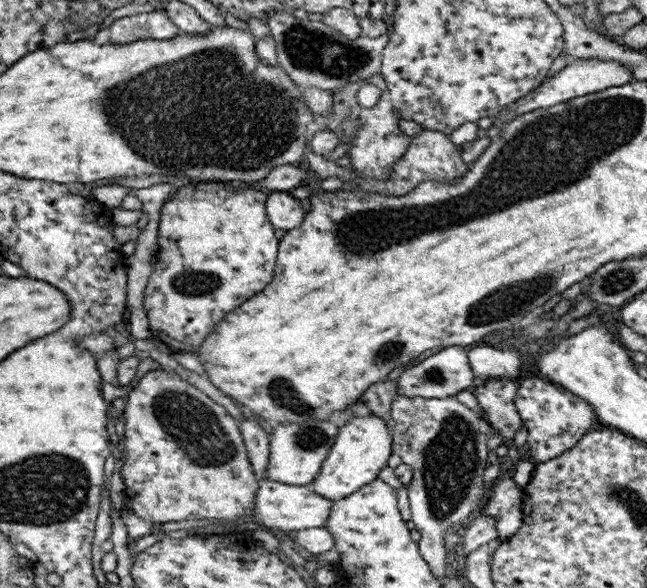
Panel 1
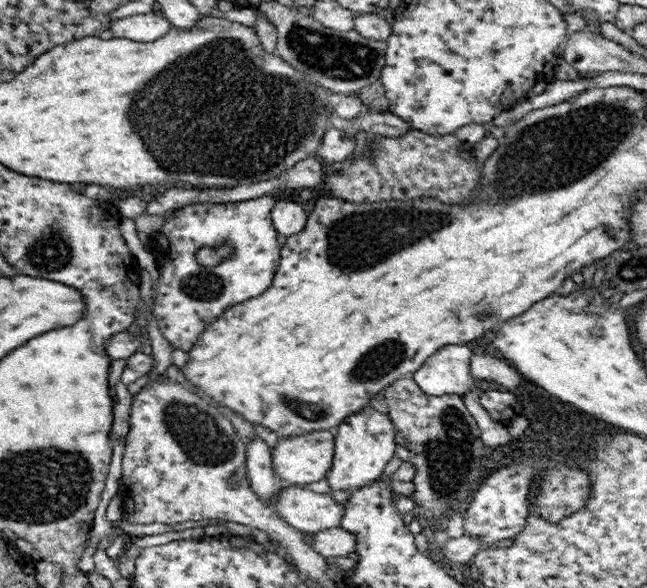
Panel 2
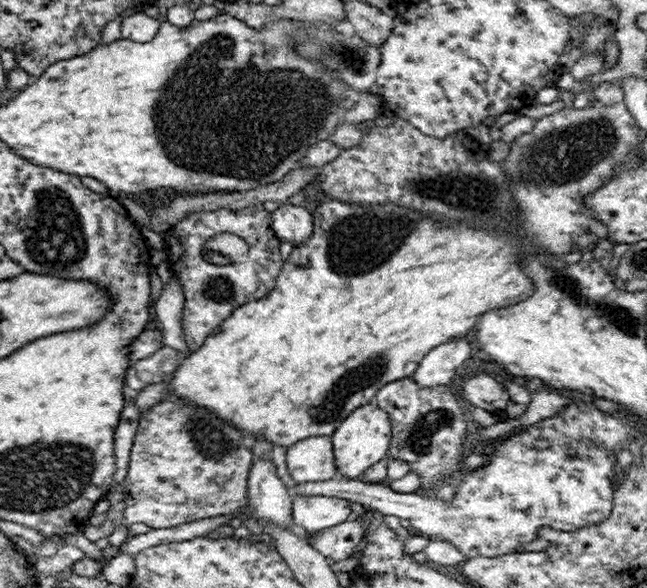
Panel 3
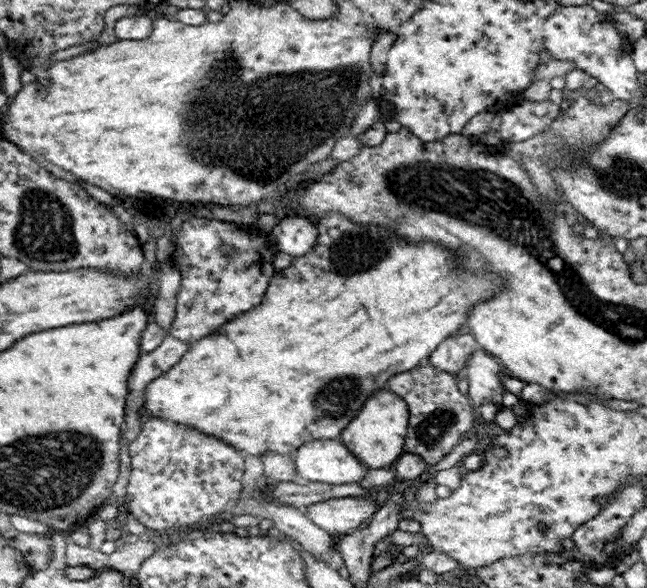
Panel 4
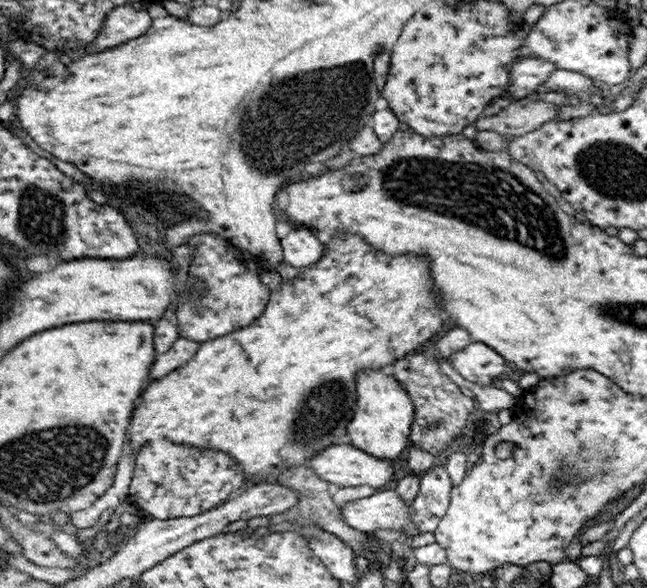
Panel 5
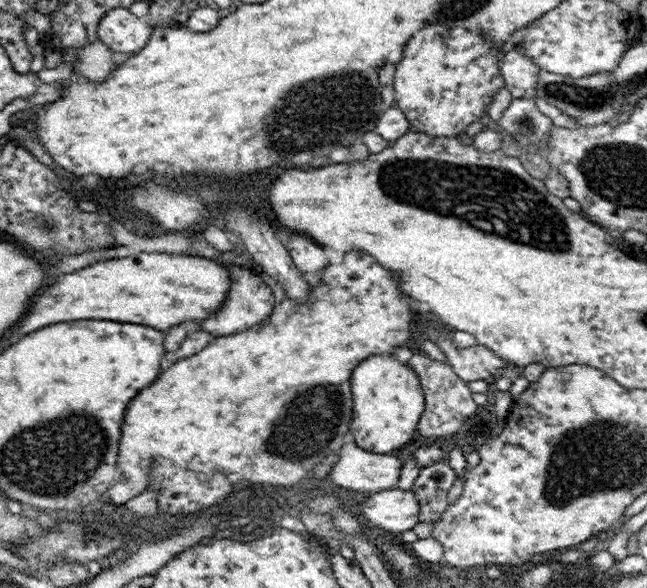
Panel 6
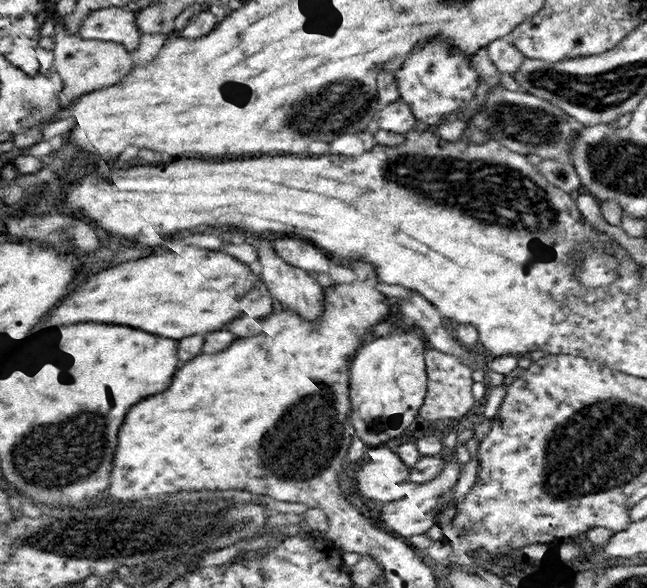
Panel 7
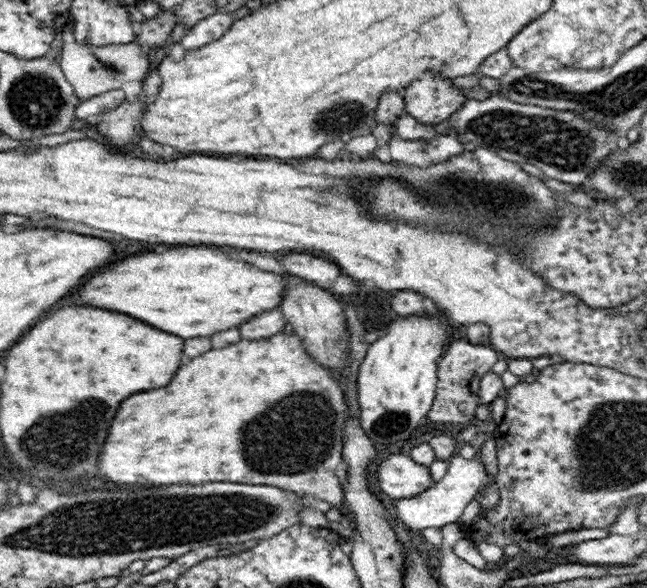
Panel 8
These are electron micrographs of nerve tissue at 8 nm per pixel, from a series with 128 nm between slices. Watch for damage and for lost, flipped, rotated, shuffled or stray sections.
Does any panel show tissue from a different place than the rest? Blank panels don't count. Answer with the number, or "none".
none

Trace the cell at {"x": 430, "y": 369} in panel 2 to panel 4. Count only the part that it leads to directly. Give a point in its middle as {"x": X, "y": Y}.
{"x": 453, "y": 356}

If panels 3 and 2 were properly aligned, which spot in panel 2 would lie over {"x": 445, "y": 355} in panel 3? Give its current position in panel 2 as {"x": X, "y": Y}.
{"x": 453, "y": 353}

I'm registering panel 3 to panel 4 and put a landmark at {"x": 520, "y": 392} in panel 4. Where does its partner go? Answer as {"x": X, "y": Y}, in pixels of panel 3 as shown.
{"x": 518, "y": 387}

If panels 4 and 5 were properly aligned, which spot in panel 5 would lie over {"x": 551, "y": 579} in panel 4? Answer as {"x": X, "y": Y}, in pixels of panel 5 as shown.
{"x": 545, "y": 580}

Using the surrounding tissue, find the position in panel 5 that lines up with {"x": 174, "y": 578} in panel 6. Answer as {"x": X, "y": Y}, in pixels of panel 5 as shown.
{"x": 172, "y": 577}

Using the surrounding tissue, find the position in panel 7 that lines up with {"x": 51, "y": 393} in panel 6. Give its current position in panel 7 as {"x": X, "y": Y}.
{"x": 52, "y": 400}

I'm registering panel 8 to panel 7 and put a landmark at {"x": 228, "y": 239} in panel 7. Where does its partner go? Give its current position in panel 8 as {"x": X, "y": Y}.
{"x": 239, "y": 247}

